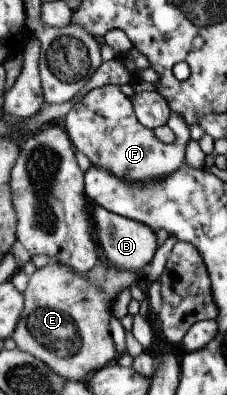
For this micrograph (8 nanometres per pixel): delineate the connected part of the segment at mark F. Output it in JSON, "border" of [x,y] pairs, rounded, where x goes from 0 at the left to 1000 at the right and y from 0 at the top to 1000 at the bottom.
{"border":[[[515,215],[401,228],[383,243],[317,268],[278,299],[278,319],[335,380],[370,390],[401,418],[463,425],[498,446],[568,466],[692,461],[780,435],[819,408],[819,380],[841,359],[833,316],[762,278],[736,304],[736,319],[771,334],[771,359],[736,365],[700,354],[678,329],[648,324],[608,301],[581,248]]]}

